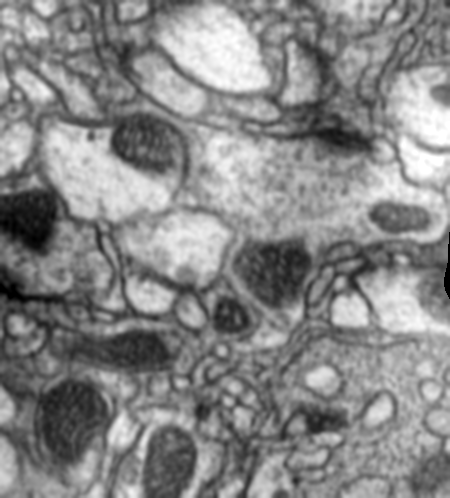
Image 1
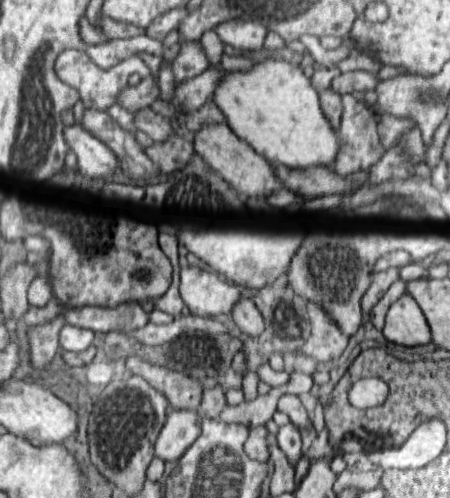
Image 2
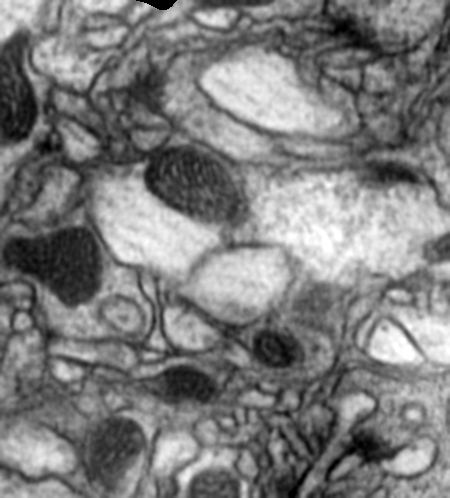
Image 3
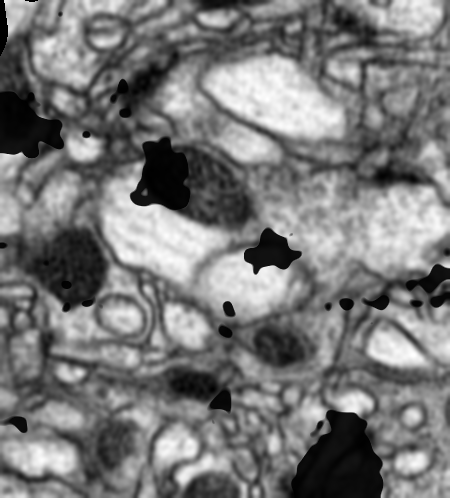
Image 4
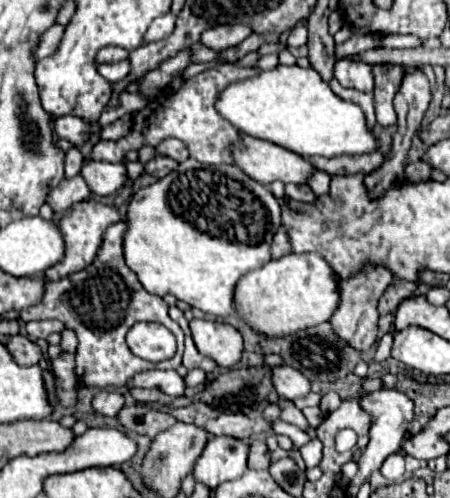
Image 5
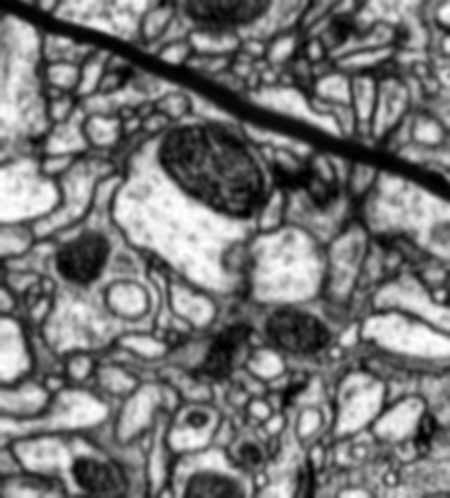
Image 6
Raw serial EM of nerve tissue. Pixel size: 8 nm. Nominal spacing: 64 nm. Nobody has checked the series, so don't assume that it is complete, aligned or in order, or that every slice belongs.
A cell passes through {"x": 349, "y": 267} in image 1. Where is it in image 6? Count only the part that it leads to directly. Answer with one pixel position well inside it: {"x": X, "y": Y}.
{"x": 430, "y": 275}

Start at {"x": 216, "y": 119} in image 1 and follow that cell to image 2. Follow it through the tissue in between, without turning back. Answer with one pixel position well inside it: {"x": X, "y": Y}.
{"x": 282, "y": 198}

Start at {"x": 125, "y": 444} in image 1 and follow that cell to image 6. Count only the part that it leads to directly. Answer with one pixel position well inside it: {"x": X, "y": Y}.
{"x": 193, "y": 426}

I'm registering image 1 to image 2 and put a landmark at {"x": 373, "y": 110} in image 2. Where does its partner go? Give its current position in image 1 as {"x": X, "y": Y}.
{"x": 317, "y": 54}

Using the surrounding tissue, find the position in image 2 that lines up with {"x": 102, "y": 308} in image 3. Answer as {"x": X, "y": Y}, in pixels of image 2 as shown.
{"x": 119, "y": 271}

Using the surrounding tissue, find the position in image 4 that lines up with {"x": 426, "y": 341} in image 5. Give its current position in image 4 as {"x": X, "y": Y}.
{"x": 394, "y": 339}

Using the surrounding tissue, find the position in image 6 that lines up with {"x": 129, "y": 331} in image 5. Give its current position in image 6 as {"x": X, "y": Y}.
{"x": 107, "y": 288}

